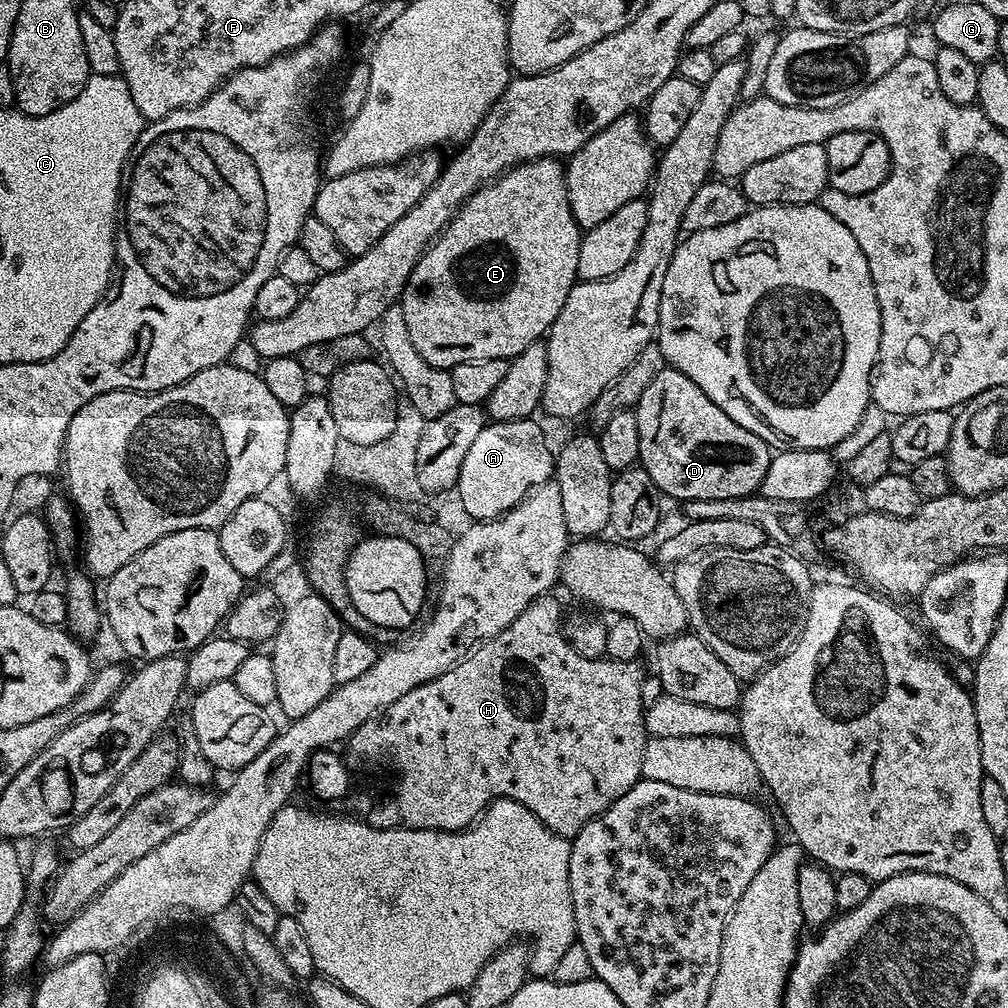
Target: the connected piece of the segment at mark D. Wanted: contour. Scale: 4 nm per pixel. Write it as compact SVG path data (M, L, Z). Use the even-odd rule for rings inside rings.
M664 367L646 386L635 406L638 422L639 467L650 474L654 486L677 502L751 496L759 489L773 453L758 434L738 426L686 374Z

